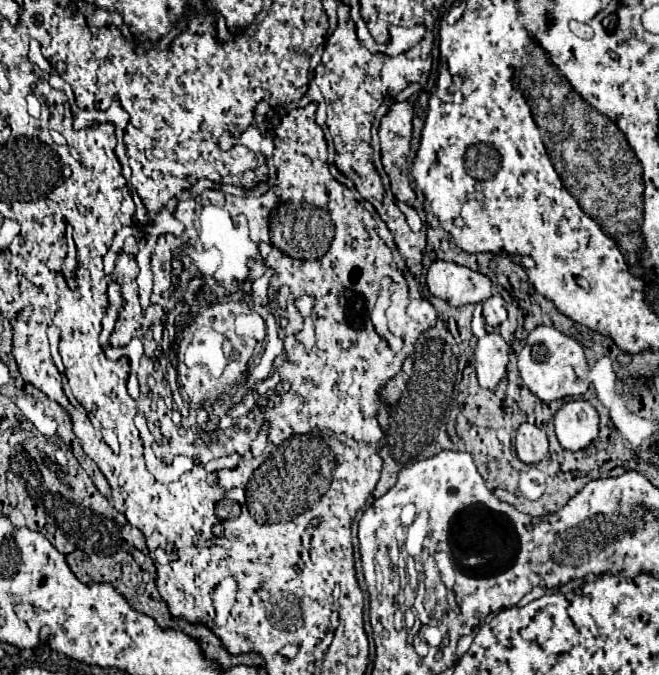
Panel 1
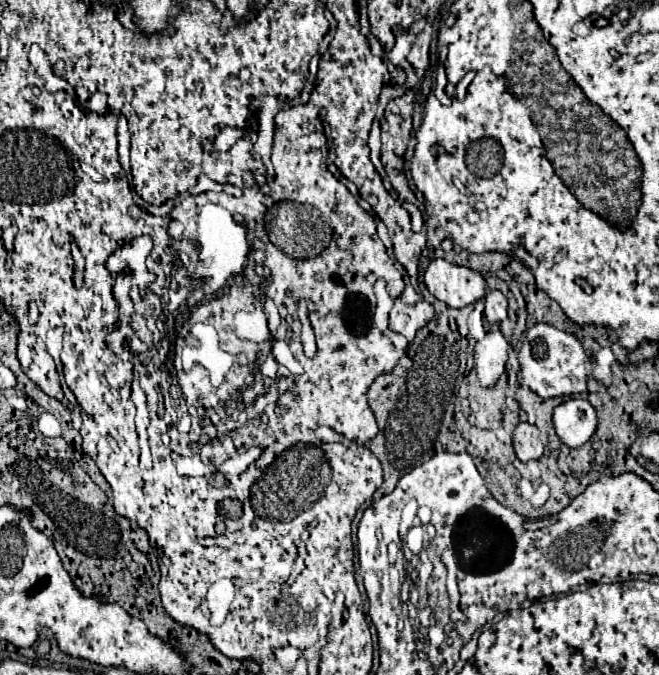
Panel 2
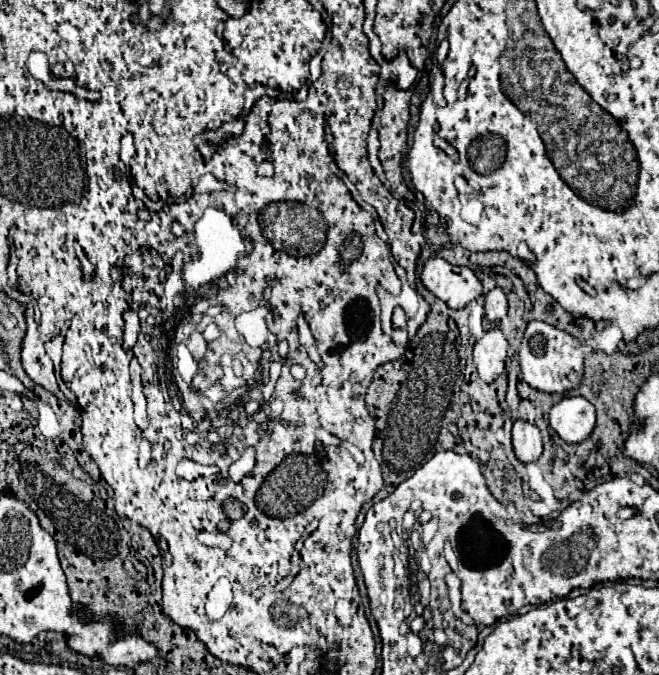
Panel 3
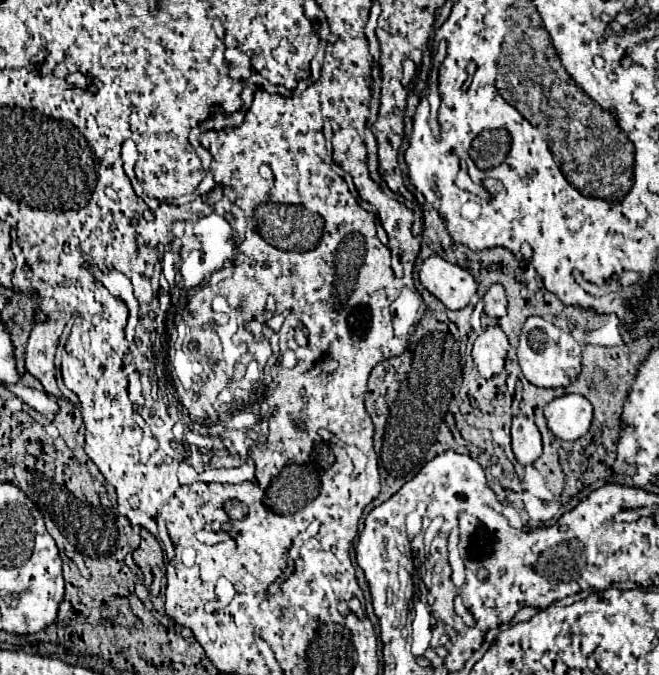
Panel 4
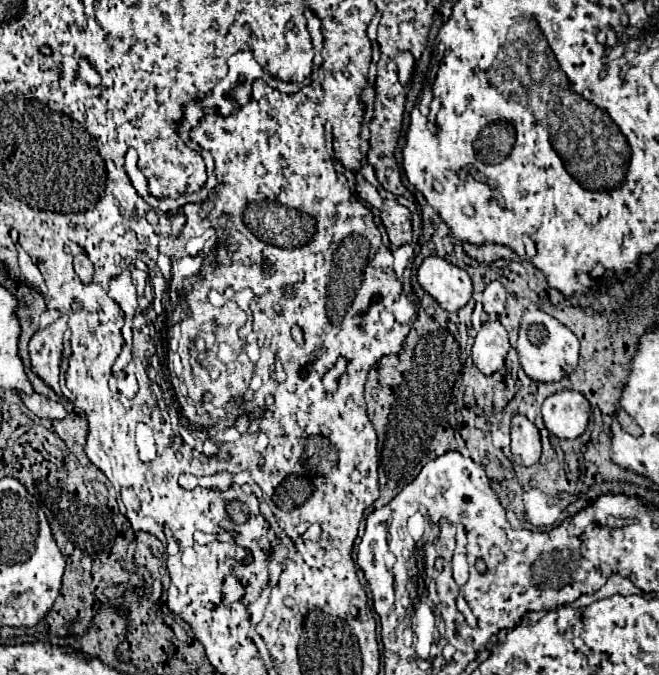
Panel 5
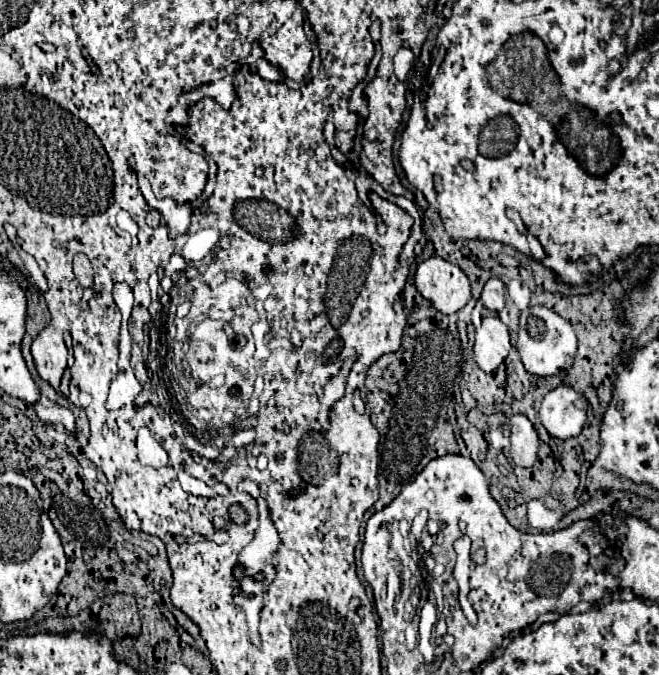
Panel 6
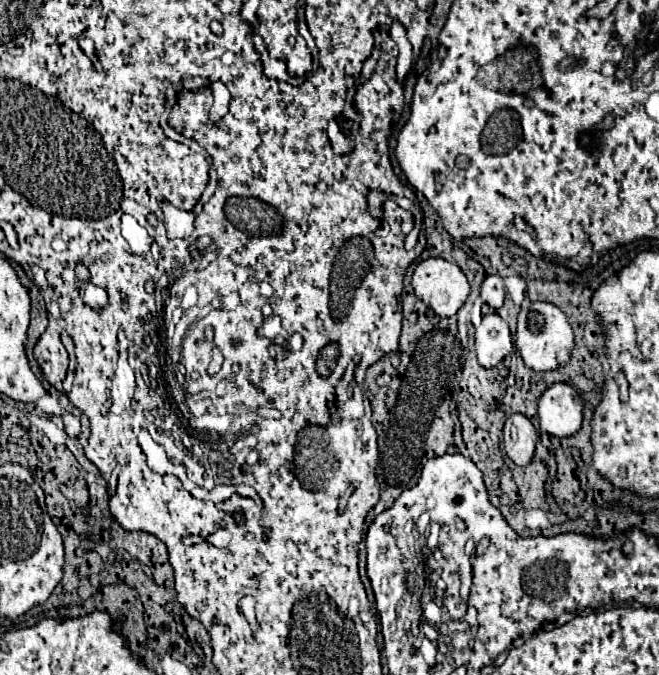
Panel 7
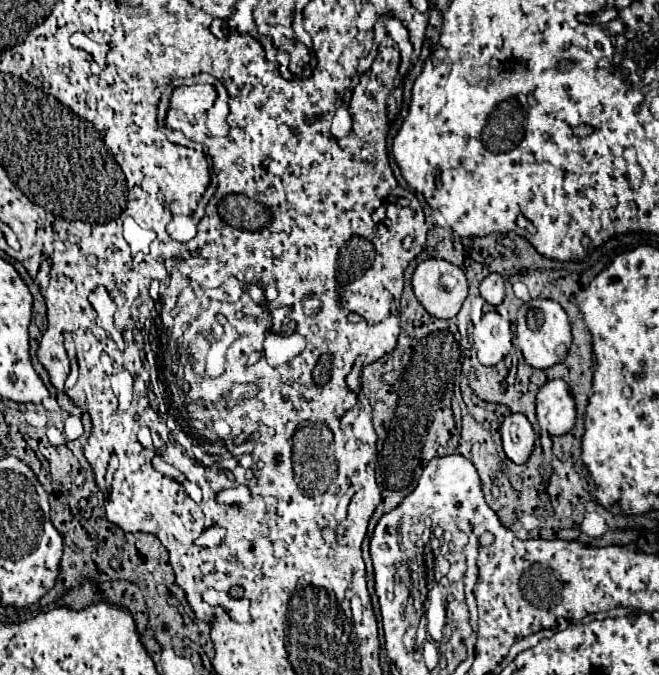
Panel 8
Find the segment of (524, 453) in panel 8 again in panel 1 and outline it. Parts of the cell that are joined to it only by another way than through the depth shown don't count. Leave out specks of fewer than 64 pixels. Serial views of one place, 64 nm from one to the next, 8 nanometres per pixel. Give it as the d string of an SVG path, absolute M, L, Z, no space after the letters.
M524 422L516 432L516 454L526 464L540 462L548 454L546 434L538 426Z

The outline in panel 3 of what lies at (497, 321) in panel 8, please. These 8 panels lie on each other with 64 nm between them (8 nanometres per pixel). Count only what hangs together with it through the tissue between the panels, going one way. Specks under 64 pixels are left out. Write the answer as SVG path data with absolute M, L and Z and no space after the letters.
M498 328L488 330L480 340L476 340L474 364L484 382L492 382L504 372L506 352L508 352L508 340Z

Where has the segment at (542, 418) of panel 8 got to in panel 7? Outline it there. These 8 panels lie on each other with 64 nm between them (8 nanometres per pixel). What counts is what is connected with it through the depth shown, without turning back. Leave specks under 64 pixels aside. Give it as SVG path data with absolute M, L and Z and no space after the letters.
M564 382L552 384L538 400L540 430L550 436L572 436L582 424L582 400L572 386Z

